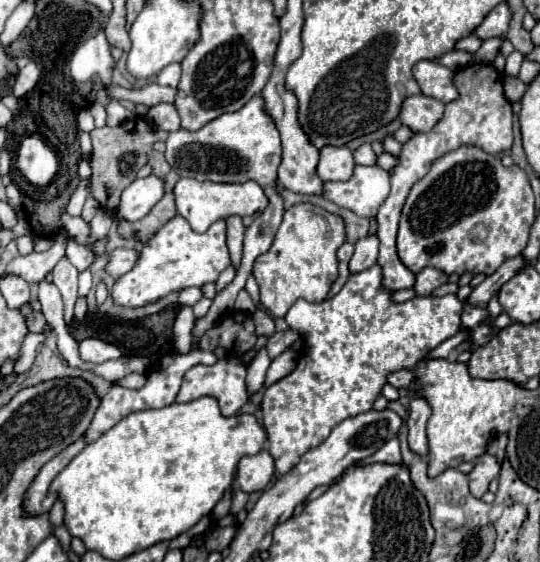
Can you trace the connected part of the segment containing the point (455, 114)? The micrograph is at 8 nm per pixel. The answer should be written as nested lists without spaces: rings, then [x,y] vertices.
[[[472,63],[464,69],[460,69],[454,75],[454,85],[458,89],[458,99],[448,103],[444,109],[444,117],[432,127],[428,133],[414,133],[410,141],[402,145],[398,159],[398,165],[390,169],[390,183],[392,191],[384,199],[384,203],[378,209],[378,239],[380,239],[380,253],[378,253],[378,265],[382,267],[382,285],[388,291],[396,289],[410,289],[414,285],[414,273],[404,267],[396,253],[396,233],[398,233],[398,221],[400,211],[404,207],[404,201],[416,181],[420,181],[436,159],[450,153],[452,149],[458,149],[462,145],[466,147],[478,147],[490,155],[496,155],[500,151],[506,151],[512,147],[512,111],[510,103],[506,101],[502,93],[502,75],[492,67],[484,63]]]

